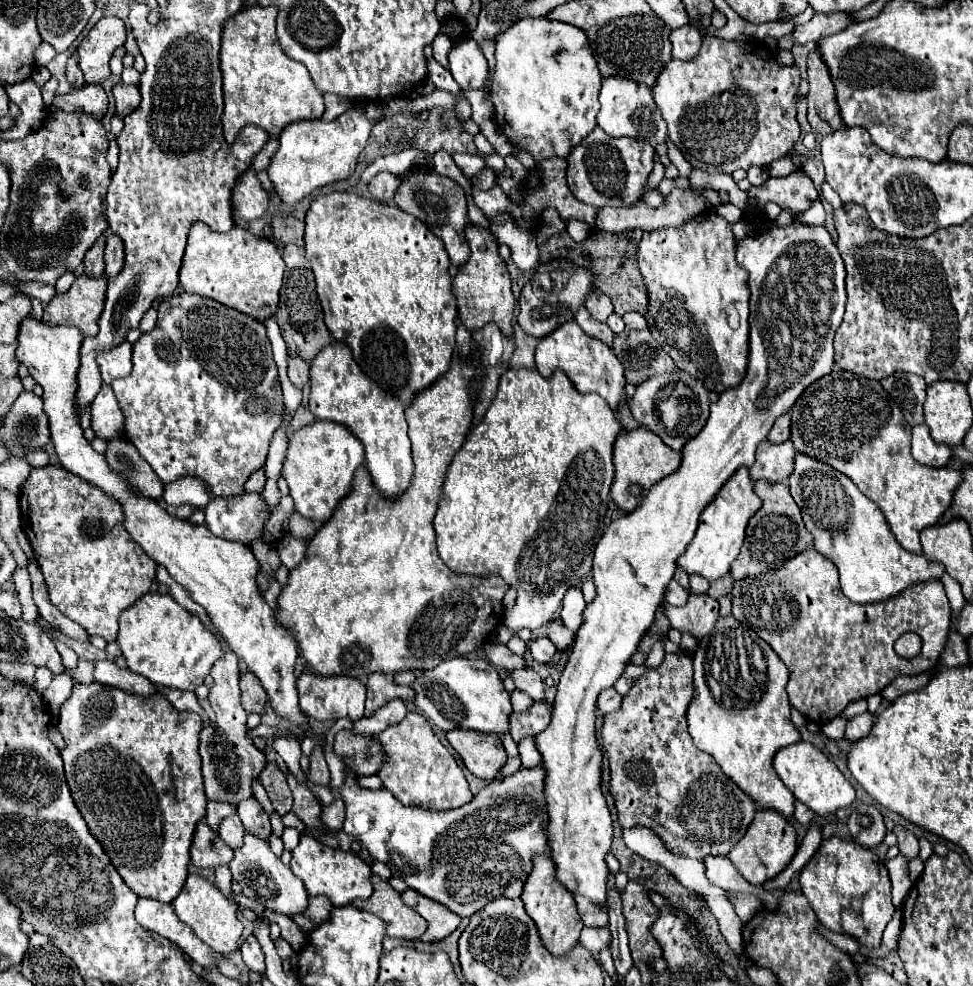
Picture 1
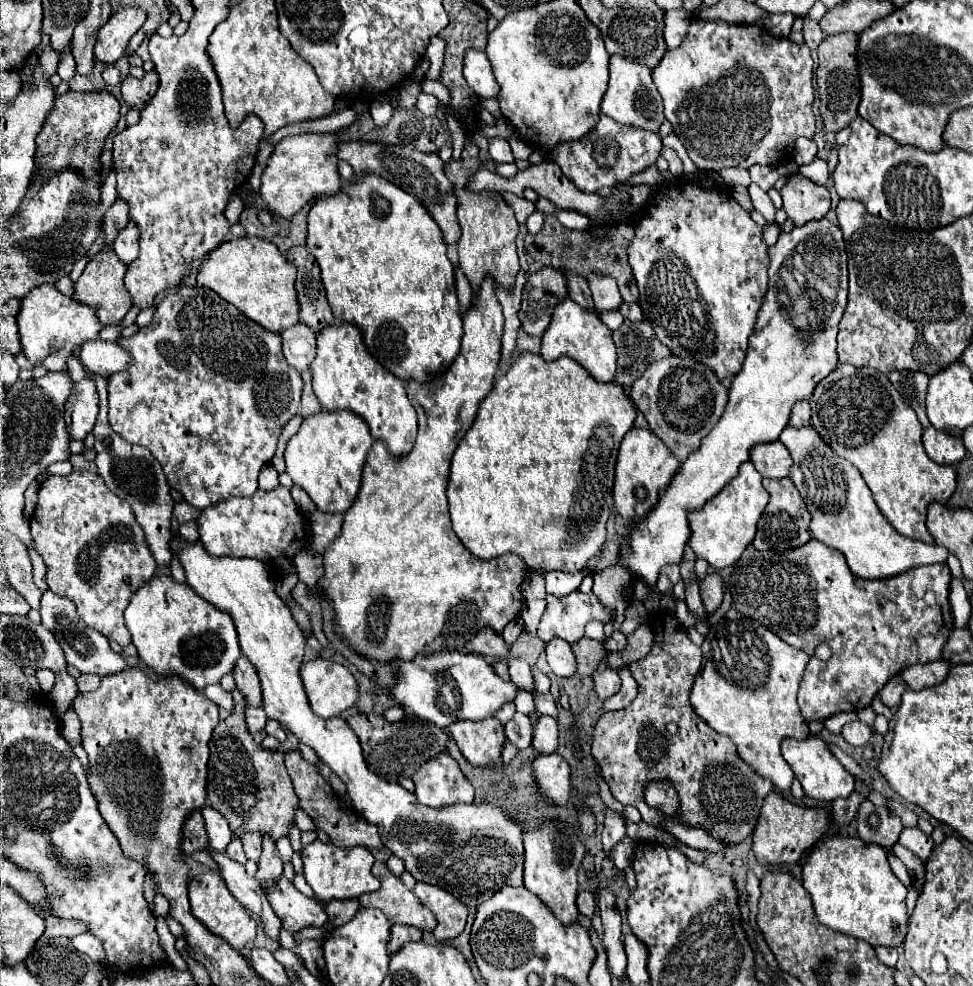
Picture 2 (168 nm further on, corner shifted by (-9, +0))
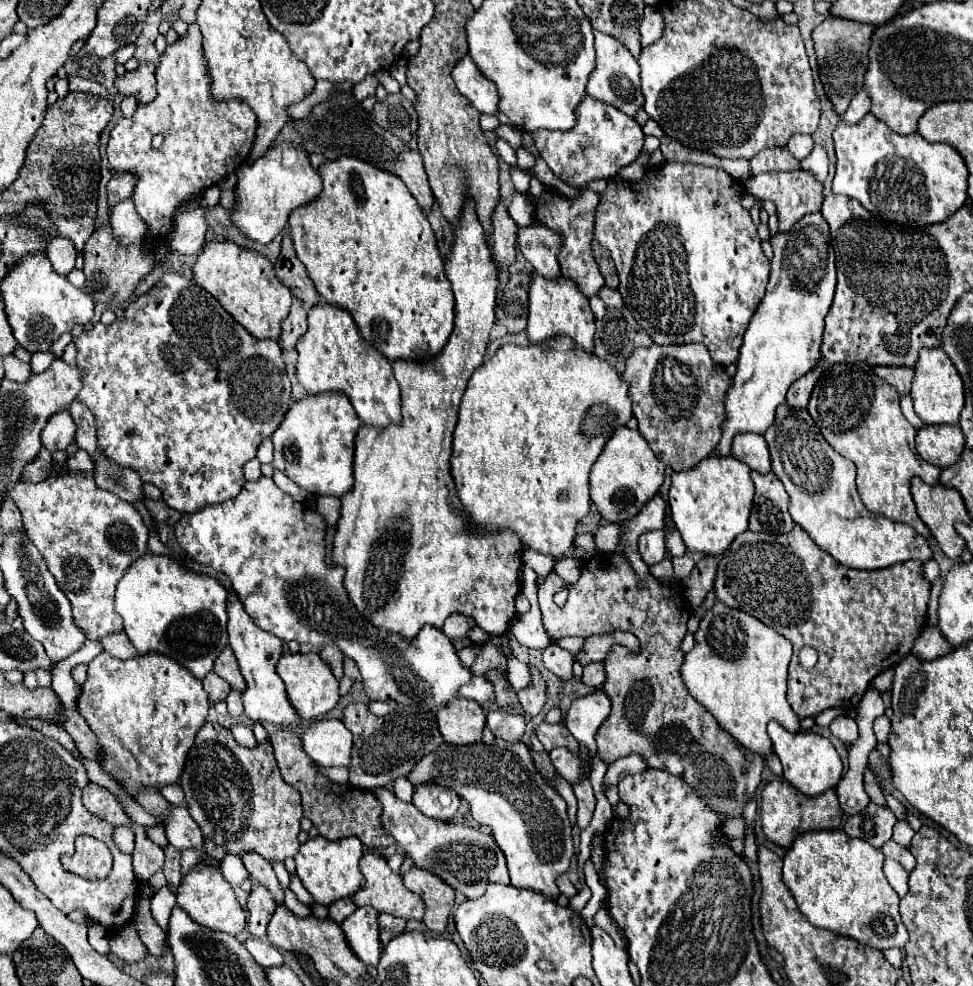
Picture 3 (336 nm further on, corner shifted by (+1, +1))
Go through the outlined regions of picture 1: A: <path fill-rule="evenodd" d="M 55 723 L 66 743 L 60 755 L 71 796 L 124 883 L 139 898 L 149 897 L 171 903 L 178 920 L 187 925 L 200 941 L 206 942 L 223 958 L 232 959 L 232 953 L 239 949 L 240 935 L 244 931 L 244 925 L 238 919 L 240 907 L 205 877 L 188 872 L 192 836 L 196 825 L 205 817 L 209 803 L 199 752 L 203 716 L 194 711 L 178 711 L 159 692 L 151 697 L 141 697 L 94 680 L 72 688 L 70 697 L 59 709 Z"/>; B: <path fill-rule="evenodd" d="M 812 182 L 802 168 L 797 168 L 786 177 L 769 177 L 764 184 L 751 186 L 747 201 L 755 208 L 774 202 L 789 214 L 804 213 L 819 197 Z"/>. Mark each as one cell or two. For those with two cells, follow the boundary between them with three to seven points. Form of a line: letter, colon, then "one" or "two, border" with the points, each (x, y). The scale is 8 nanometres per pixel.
A: two, border (189, 874), (178, 894), (171, 902)
B: one

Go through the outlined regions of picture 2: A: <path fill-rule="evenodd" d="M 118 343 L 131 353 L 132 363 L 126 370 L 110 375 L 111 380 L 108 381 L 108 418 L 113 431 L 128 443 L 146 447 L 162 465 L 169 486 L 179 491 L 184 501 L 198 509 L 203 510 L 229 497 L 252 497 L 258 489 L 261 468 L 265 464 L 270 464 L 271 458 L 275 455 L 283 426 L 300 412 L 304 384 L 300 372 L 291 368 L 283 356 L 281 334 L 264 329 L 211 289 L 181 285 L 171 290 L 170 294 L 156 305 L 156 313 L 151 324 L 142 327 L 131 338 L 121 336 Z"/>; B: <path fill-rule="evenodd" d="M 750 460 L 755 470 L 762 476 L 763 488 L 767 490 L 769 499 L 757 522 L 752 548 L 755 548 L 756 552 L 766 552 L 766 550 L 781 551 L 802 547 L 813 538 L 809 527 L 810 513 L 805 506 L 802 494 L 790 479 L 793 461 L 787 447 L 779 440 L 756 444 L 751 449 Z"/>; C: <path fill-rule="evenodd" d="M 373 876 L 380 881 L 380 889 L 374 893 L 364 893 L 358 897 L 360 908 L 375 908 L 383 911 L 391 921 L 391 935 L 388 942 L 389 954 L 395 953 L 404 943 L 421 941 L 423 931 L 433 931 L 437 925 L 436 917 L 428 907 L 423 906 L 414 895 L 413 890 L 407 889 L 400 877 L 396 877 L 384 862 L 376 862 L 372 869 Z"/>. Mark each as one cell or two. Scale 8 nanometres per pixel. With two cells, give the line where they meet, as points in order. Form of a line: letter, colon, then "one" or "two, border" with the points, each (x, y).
A: one
B: two, border (789, 477), (775, 478), (762, 478)
C: two, border (392, 924), (397, 923), (416, 927), (421, 932)

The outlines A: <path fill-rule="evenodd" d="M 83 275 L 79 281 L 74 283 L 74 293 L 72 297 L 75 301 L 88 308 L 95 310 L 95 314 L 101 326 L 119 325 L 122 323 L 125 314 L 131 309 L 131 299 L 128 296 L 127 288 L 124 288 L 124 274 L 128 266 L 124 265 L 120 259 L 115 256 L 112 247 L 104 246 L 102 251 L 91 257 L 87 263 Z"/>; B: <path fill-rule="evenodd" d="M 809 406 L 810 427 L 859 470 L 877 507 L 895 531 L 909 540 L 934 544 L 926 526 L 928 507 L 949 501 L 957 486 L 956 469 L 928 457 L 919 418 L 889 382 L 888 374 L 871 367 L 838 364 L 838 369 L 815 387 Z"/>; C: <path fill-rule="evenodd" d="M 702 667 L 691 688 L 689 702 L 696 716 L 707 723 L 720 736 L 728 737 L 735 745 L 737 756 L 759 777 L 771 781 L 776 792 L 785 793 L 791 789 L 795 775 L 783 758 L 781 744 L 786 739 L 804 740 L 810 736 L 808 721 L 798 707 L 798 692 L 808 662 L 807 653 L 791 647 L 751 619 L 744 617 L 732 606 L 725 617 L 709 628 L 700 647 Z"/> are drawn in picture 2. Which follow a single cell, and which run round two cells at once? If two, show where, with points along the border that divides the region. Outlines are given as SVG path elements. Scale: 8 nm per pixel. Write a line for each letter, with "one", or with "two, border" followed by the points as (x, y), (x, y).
A: one
B: one
C: one

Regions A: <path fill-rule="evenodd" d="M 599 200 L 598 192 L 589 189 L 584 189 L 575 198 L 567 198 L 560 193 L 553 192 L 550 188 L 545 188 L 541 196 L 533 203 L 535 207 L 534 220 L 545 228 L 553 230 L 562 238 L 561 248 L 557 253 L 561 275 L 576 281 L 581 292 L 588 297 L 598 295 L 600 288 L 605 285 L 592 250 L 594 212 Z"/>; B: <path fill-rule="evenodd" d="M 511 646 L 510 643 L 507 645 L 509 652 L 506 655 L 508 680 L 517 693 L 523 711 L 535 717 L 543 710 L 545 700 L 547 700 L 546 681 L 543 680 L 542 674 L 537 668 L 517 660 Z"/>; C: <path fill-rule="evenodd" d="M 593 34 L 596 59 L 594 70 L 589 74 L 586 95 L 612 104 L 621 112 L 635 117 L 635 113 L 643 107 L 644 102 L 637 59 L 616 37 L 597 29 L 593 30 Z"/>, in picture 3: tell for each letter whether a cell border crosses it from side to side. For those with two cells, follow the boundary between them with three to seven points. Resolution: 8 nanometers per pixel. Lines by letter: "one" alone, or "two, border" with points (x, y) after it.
A: one
B: two, border (529, 666), (528, 684), (516, 692)
C: one

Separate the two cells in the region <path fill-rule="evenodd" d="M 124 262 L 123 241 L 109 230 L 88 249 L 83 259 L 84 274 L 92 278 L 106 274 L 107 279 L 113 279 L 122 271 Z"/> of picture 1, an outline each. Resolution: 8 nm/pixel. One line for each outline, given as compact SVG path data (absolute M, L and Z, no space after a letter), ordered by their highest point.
M112 230L107 231L106 248L104 250L105 274L107 279L113 279L122 271L125 262L125 246Z
M107 234L98 237L94 245L88 249L83 259L84 274L97 278L105 274L104 250L106 248Z

